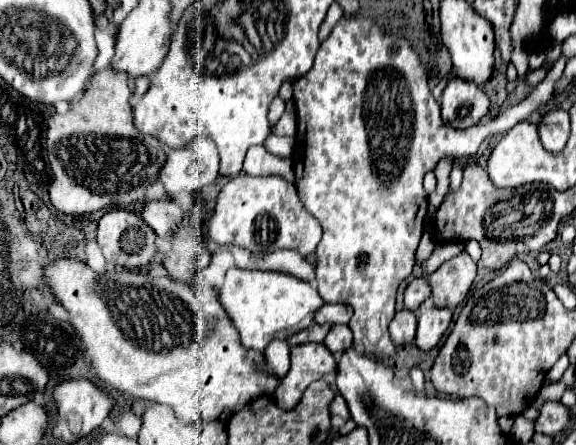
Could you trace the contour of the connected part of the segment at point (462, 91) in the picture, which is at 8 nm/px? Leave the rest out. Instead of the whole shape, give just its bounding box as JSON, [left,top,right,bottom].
[442,77,488,129]

